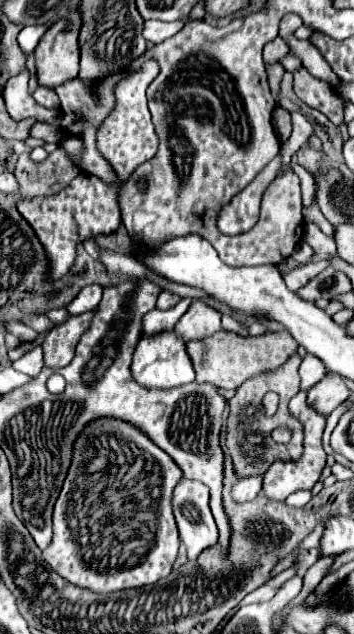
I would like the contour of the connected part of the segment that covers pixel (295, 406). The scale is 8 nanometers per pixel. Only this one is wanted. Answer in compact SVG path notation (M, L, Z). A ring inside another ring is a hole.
M298 392L290 400L290 414L296 420L300 420L300 424L304 426L304 454L298 462L274 462L268 468L268 472L262 476L262 494L268 500L276 500L276 502L286 500L292 492L310 490L318 482L318 478L324 470L324 464L326 464L326 452L322 448L322 432L324 432L326 420L322 416L318 416L314 410L310 410L310 406L306 404L306 392Z

